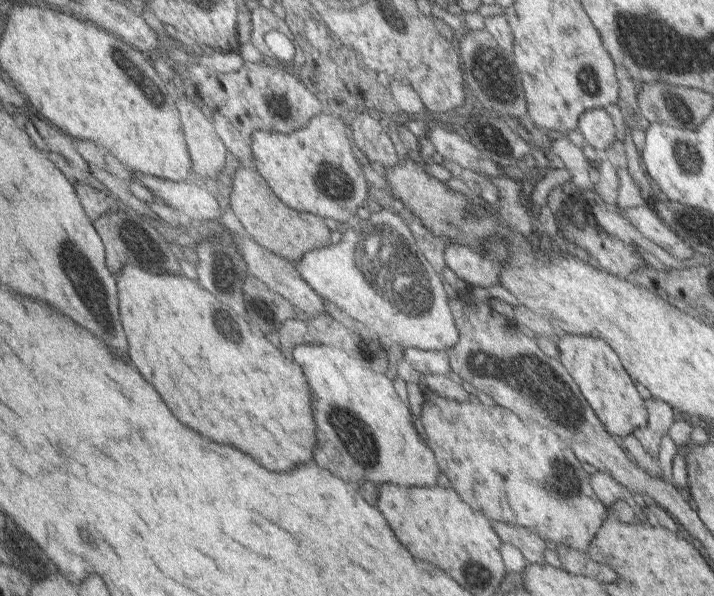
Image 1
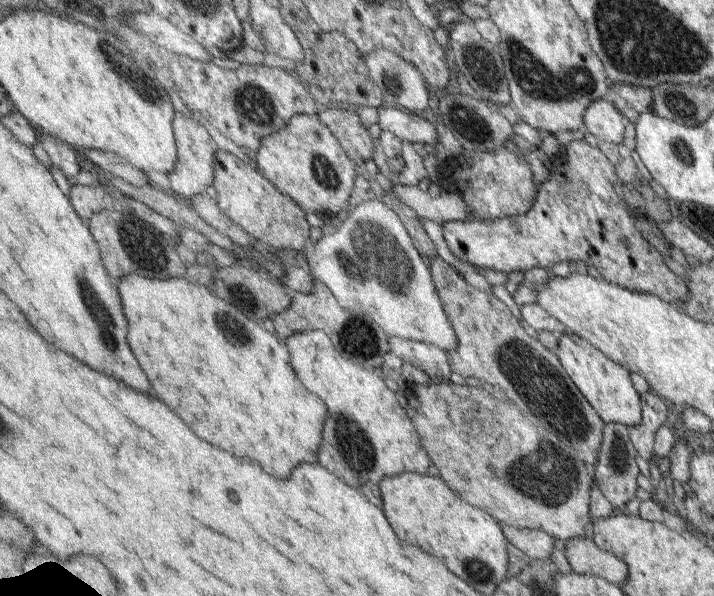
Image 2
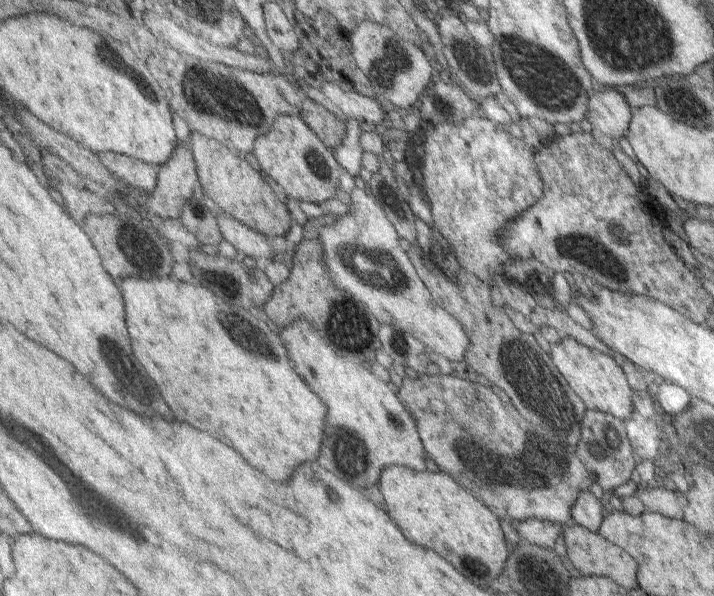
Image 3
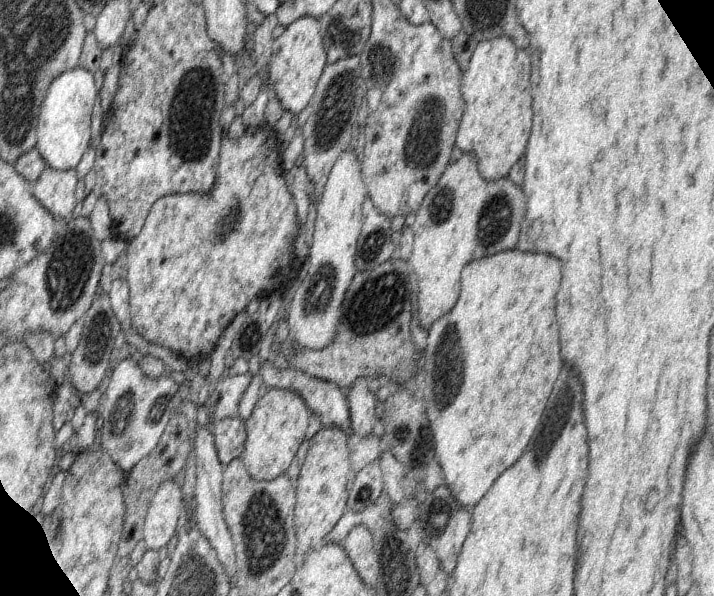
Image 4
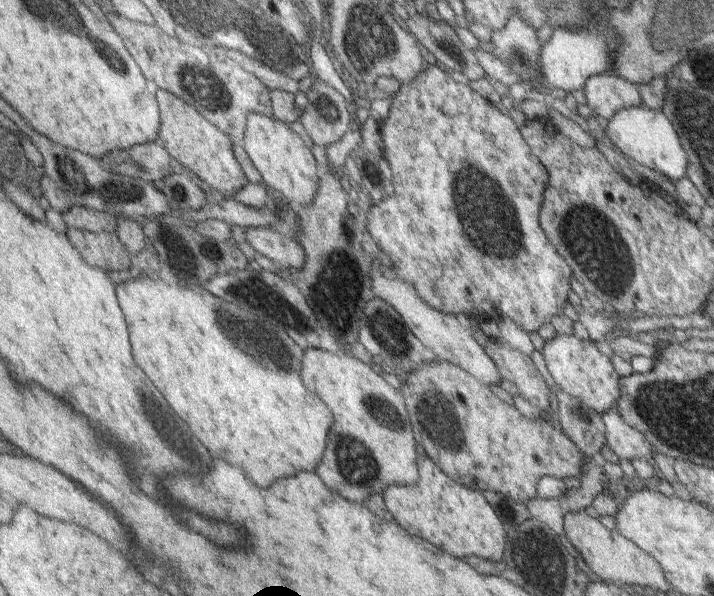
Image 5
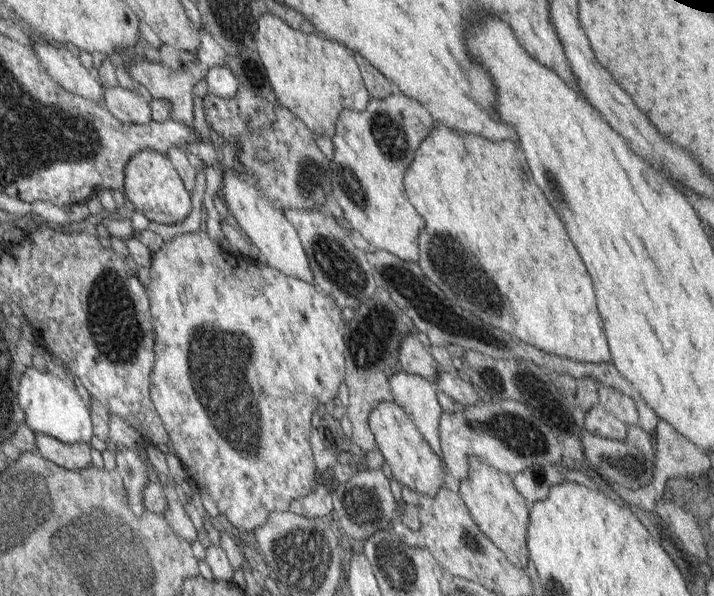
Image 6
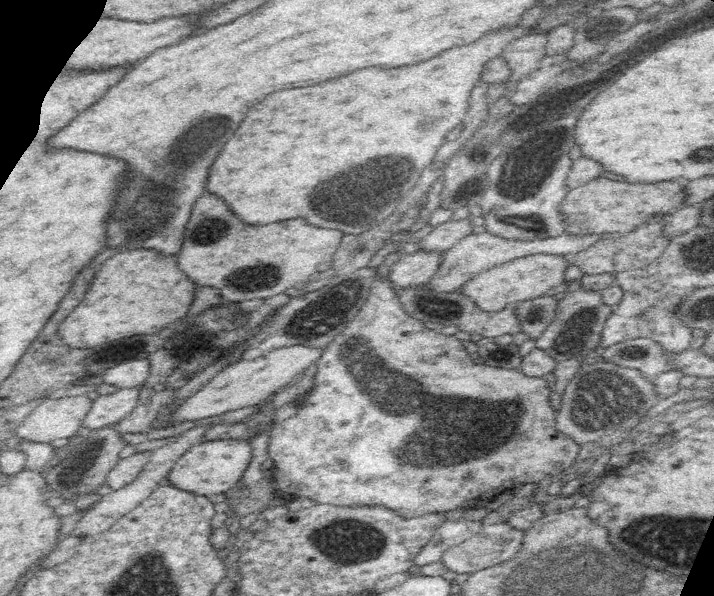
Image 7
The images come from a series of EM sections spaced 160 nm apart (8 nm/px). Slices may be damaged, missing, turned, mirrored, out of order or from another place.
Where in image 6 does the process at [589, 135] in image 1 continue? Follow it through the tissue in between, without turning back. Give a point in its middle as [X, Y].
[76, 456]

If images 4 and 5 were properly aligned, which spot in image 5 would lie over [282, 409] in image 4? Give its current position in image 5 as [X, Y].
[303, 175]

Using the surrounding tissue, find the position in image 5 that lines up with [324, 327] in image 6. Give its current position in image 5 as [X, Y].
[384, 263]

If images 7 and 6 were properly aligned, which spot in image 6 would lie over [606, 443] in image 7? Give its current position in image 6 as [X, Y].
[268, 572]

